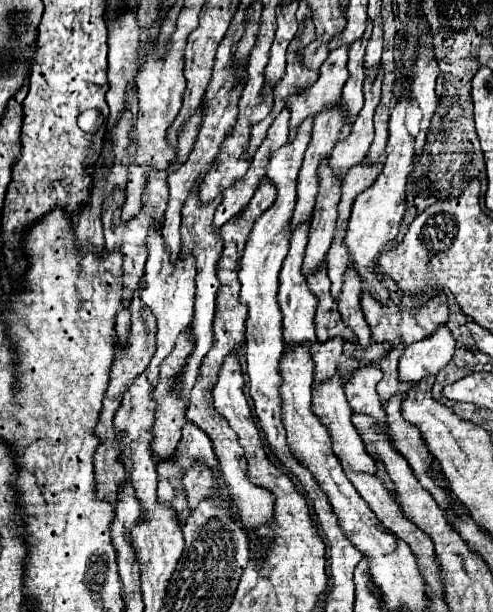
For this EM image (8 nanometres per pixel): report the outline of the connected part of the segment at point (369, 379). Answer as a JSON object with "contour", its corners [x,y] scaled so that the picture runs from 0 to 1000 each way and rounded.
{"contour":[[[726,600],[722,613],[698,629],[706,658],[718,675],[734,675],[742,681],[755,681],[767,698],[775,698],[779,708],[787,708],[783,691],[783,672],[775,665],[775,655],[763,642],[763,629],[775,619],[771,600]]]}

